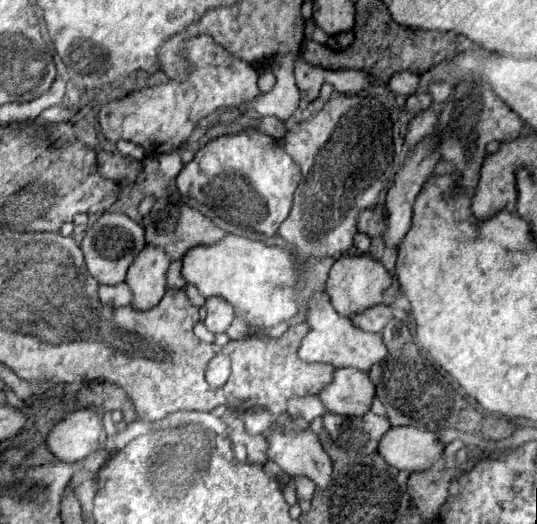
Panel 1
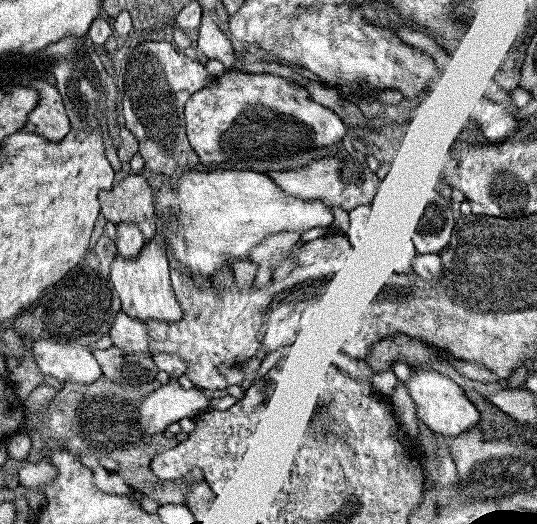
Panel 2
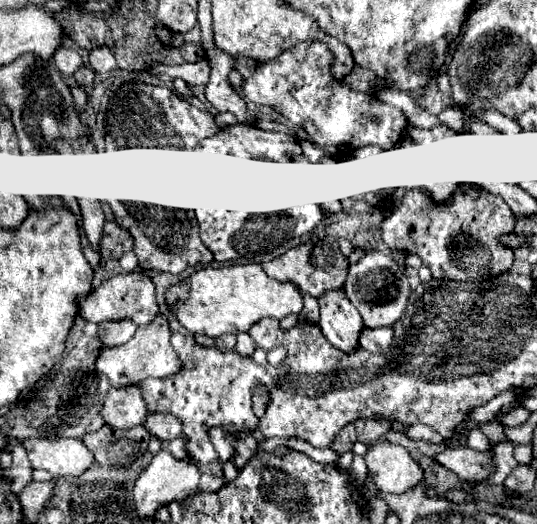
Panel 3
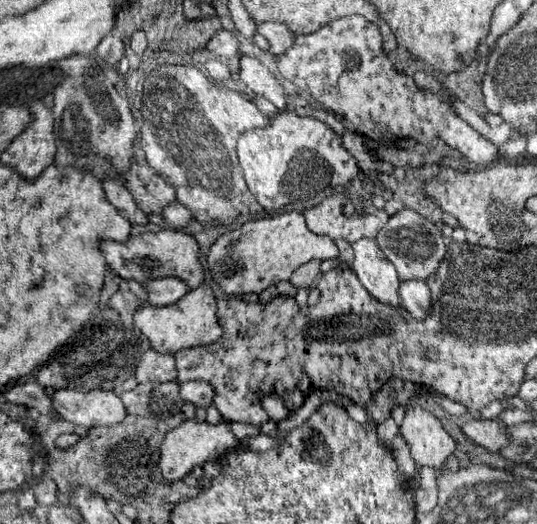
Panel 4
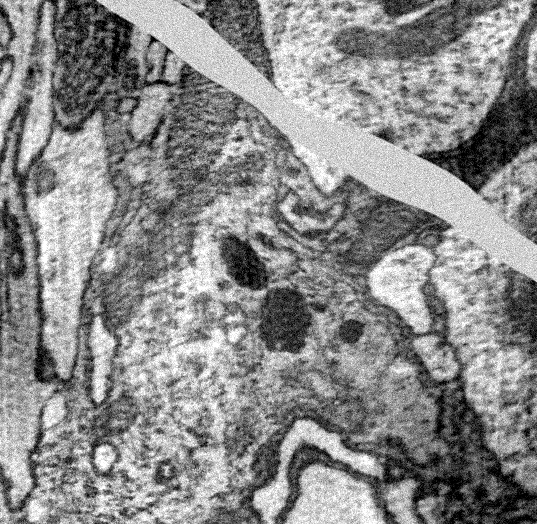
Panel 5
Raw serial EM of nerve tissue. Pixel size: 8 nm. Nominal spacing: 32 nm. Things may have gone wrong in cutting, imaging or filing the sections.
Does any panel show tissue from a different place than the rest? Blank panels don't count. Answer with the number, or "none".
5

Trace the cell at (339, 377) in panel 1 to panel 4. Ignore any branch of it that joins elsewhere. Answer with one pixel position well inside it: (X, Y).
(155, 368)

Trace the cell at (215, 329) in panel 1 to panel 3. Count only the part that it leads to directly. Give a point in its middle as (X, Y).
(264, 333)

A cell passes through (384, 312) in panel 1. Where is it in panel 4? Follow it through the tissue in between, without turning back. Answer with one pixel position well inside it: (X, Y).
(165, 292)

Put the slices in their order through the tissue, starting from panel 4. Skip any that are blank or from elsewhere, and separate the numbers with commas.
4, 2, 3, 1

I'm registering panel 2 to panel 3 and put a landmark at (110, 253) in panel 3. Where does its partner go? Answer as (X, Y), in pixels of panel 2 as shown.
(125, 156)

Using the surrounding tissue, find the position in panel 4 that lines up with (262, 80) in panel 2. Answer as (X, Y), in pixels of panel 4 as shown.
(310, 125)

